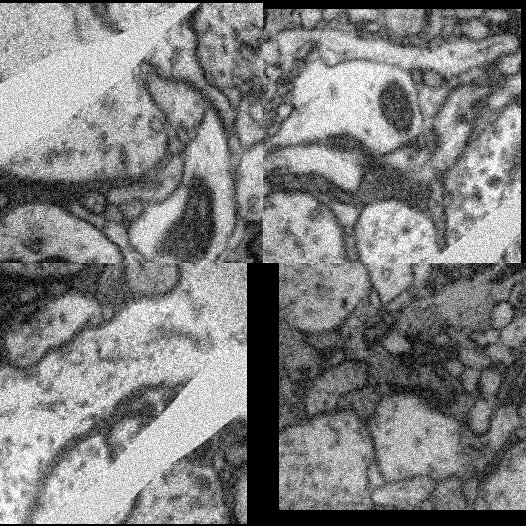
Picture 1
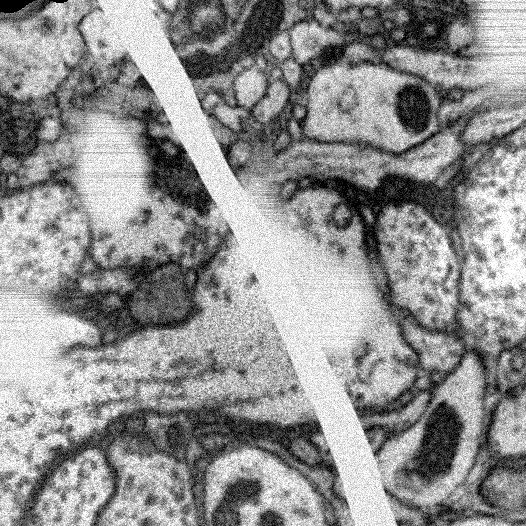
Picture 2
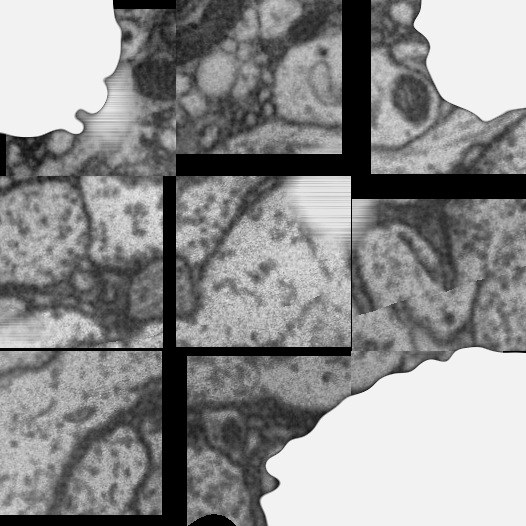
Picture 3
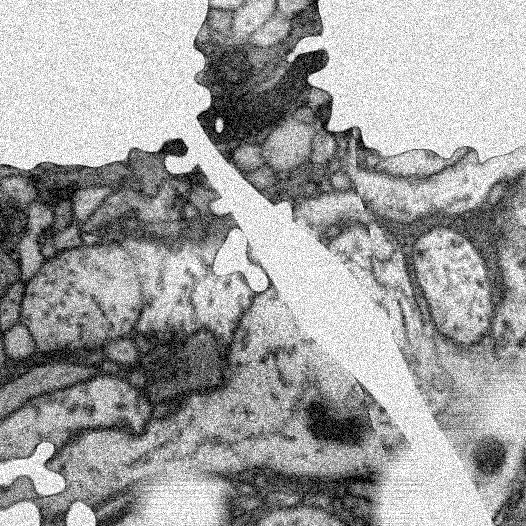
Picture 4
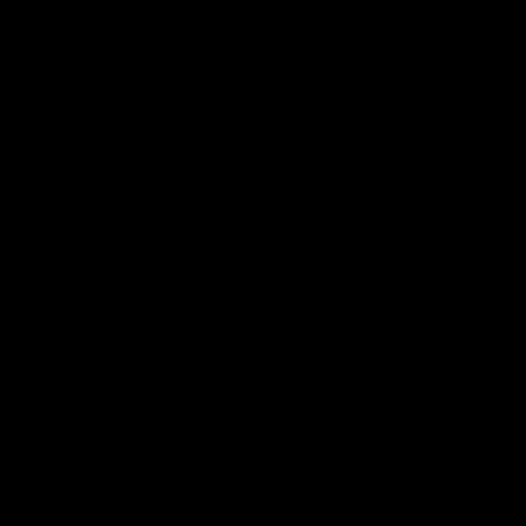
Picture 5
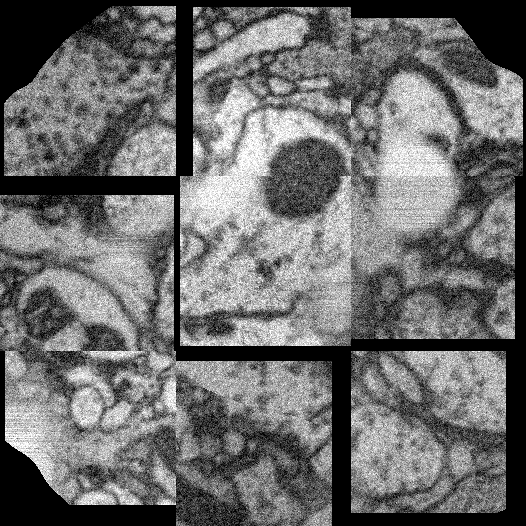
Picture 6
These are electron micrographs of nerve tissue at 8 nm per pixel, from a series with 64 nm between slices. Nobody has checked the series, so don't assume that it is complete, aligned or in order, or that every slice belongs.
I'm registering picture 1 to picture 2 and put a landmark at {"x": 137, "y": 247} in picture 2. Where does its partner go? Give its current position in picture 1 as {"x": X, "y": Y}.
{"x": 418, "y": 461}

